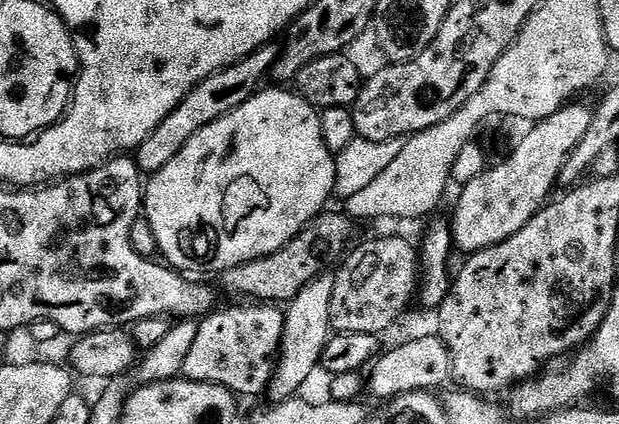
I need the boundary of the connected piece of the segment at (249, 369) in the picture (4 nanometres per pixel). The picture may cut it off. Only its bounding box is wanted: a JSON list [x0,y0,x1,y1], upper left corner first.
[181,304,285,396]

